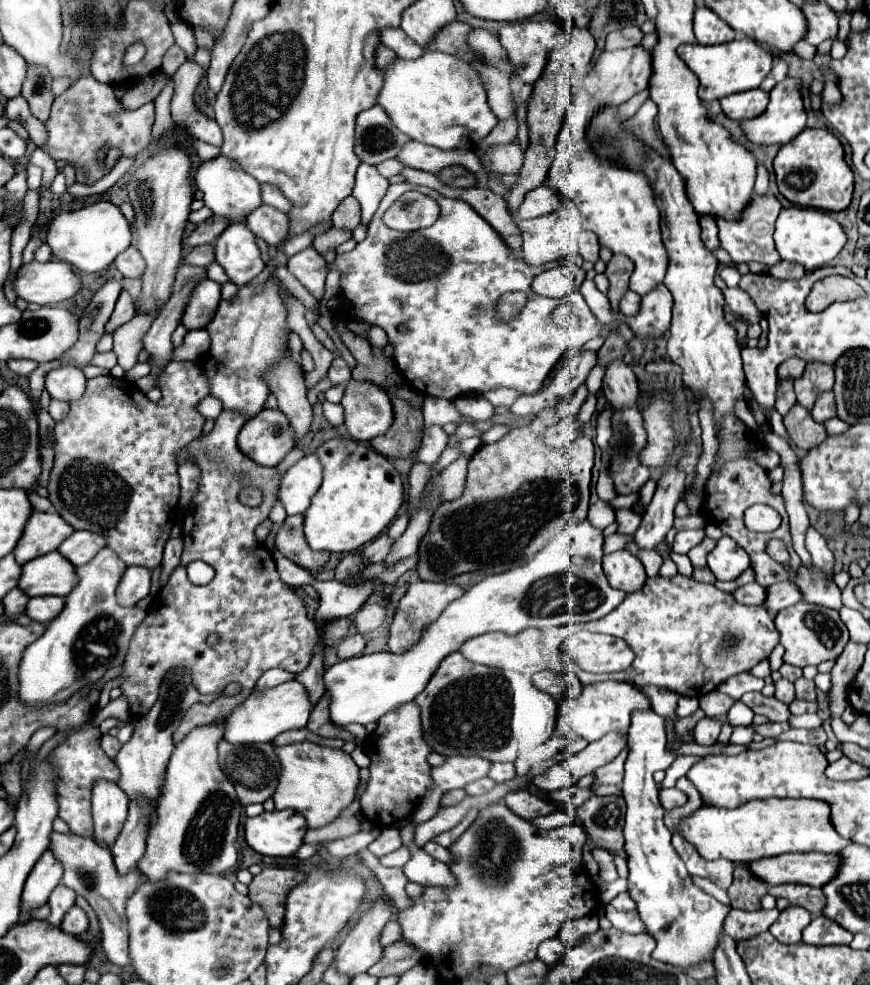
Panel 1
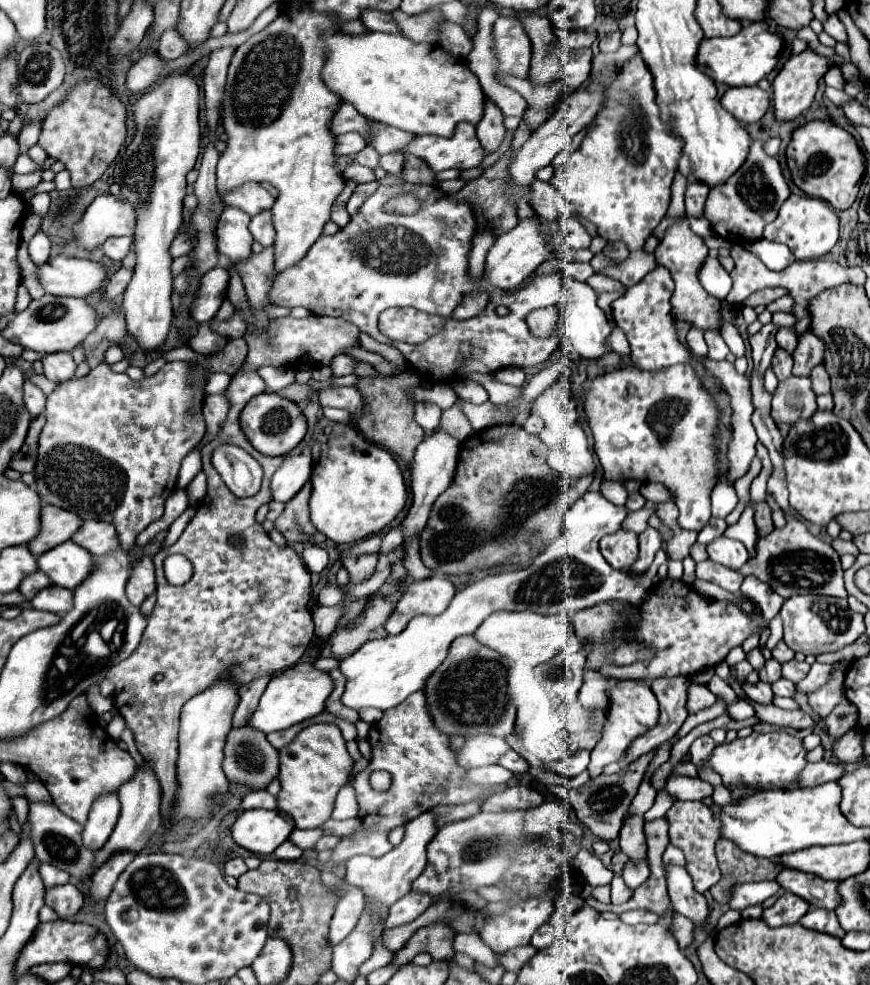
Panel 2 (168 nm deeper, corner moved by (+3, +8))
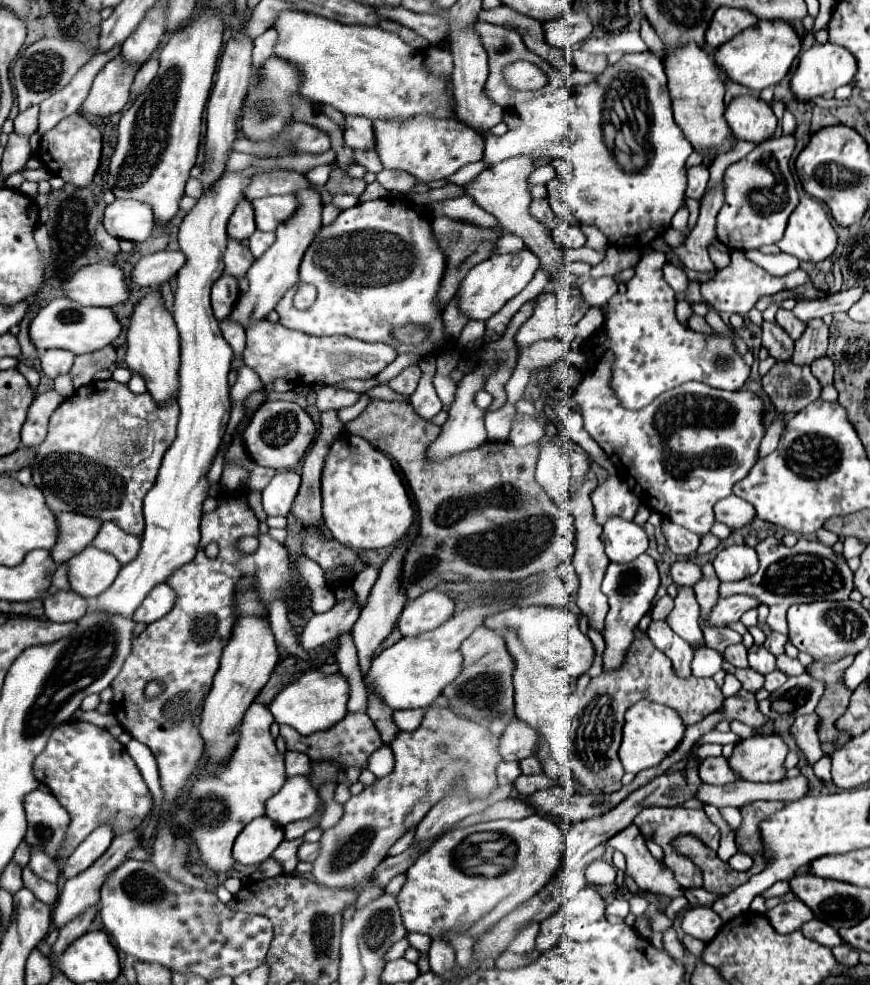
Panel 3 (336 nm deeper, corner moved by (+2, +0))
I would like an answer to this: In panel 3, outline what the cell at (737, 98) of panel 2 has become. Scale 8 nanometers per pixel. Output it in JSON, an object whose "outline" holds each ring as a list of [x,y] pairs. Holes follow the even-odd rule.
{"outline":[[[757,95],[735,97],[725,109],[725,119],[737,139],[753,143],[771,137],[777,127],[777,117],[773,115],[771,105]]]}

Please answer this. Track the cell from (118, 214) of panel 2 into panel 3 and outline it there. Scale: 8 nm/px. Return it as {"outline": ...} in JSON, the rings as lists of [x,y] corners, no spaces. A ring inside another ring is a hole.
{"outline":[[[115,199],[105,209],[103,227],[115,239],[127,239],[131,243],[139,243],[145,241],[155,227],[153,211],[149,209],[149,205],[143,205],[139,201]]]}

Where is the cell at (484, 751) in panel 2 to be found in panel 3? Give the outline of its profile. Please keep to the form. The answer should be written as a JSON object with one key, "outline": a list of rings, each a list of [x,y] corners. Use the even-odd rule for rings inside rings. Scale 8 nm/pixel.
{"outline":[[[515,719],[501,733],[497,751],[501,755],[501,761],[521,761],[533,755],[535,745],[537,745],[537,733],[523,721]]]}

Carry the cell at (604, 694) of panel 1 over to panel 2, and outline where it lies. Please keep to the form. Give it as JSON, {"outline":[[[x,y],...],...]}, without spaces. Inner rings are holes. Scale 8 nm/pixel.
{"outline":[[[622,681],[622,683],[614,685],[612,711],[608,711],[608,725],[604,729],[604,741],[600,745],[596,745],[596,749],[592,751],[590,765],[588,765],[592,777],[598,777],[608,763],[620,761],[636,737],[644,735],[650,727],[656,727],[658,717],[660,717],[660,707],[658,707],[658,699],[652,693],[650,685],[636,683],[636,681]]]}

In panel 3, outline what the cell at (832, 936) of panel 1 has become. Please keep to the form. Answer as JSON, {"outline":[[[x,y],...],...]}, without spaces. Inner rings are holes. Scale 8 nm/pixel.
{"outline":[[[811,919],[807,921],[803,927],[801,927],[803,935],[821,943],[821,945],[827,945],[827,947],[837,947],[843,943],[843,939],[839,937],[839,933],[831,927],[831,925],[825,925],[823,921],[819,919]]]}

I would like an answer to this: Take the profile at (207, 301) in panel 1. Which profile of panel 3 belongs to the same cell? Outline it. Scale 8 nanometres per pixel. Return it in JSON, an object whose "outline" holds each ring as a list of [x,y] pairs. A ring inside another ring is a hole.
{"outline":[[[221,275],[211,287],[211,307],[217,321],[223,321],[231,315],[235,303],[239,299],[239,283],[235,277]]]}

